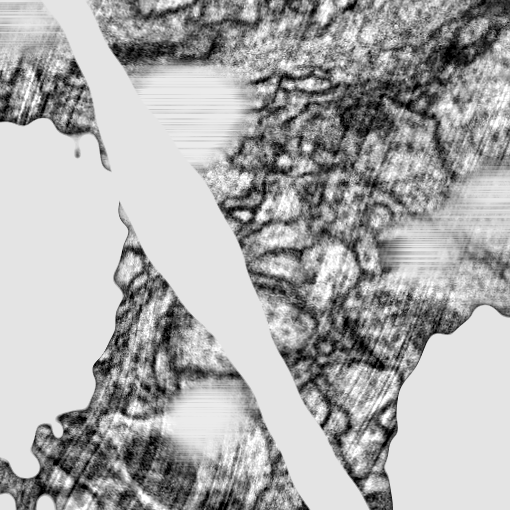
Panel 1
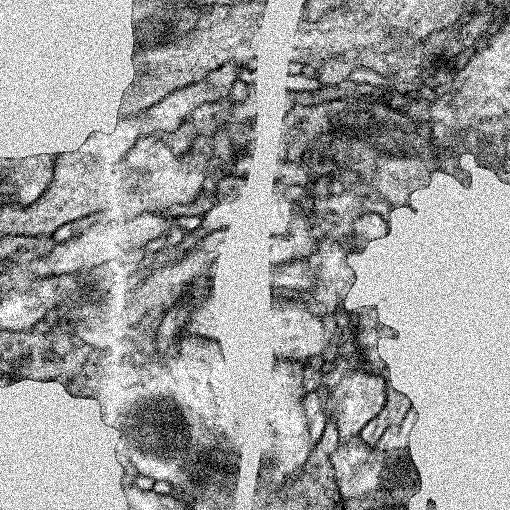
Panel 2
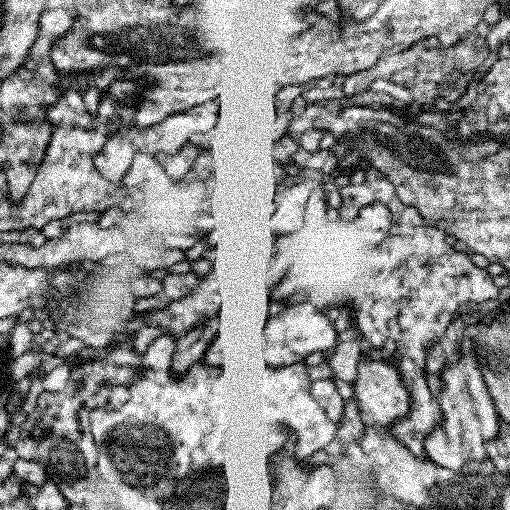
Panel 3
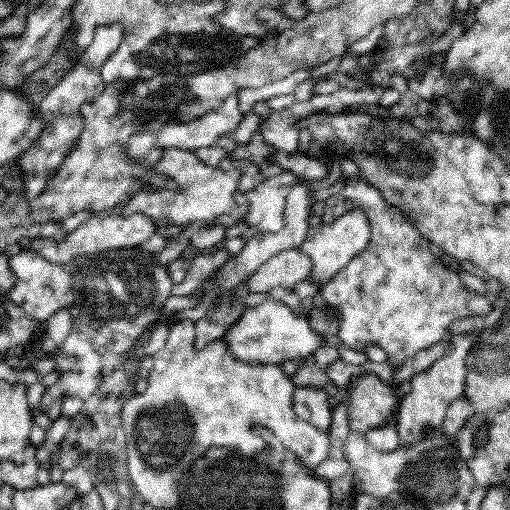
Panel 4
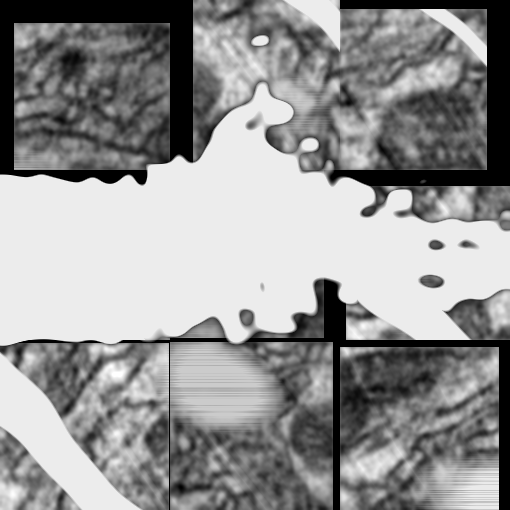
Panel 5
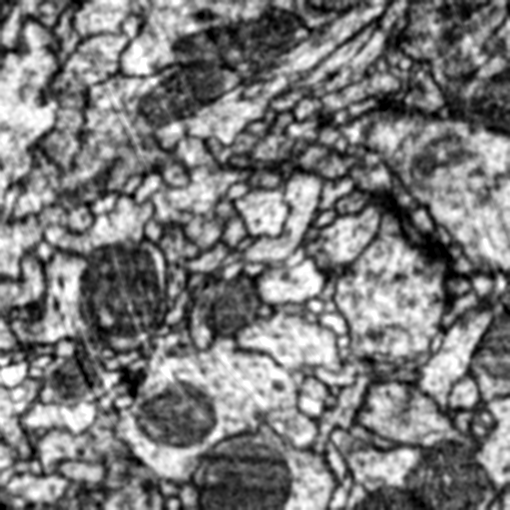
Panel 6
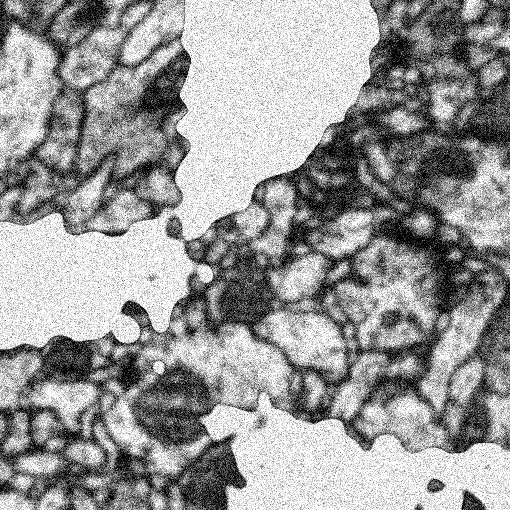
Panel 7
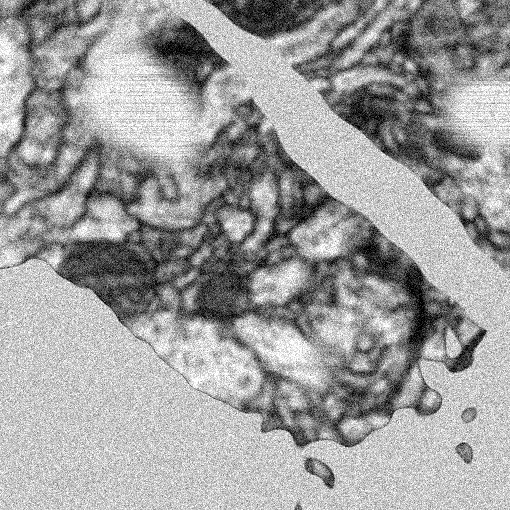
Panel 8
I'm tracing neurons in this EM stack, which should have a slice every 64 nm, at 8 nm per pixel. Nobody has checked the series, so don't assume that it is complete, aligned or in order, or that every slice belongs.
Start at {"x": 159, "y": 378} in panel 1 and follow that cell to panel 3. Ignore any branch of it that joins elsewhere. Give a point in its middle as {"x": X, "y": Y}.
{"x": 193, "y": 346}

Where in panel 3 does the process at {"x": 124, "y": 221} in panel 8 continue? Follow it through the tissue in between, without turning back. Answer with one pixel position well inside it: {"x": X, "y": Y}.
{"x": 86, "y": 241}

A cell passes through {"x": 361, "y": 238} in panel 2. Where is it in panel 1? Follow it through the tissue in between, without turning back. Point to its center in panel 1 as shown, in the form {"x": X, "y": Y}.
{"x": 379, "y": 219}

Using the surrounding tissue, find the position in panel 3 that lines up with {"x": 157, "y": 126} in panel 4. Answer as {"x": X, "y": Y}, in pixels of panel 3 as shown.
{"x": 132, "y": 124}

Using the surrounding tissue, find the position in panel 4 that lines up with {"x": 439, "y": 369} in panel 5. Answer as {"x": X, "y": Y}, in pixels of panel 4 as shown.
{"x": 255, "y": 50}

